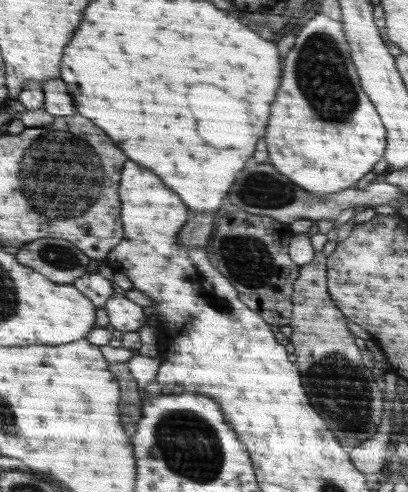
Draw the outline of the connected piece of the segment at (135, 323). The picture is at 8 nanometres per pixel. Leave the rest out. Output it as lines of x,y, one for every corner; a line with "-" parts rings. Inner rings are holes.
121,291
109,295
104,308
111,326
123,333
139,330
139,326
145,322
143,308
137,306
135,302
127,300

